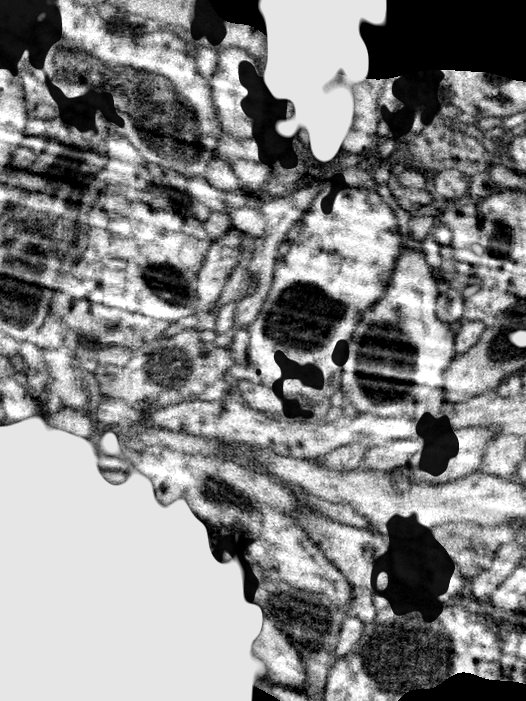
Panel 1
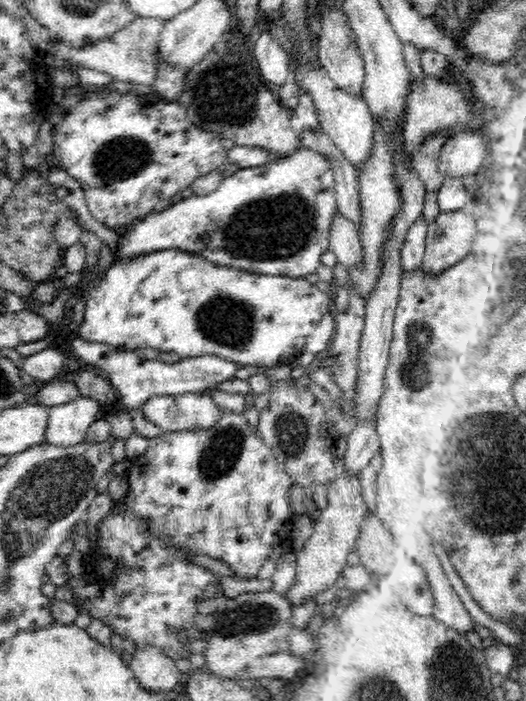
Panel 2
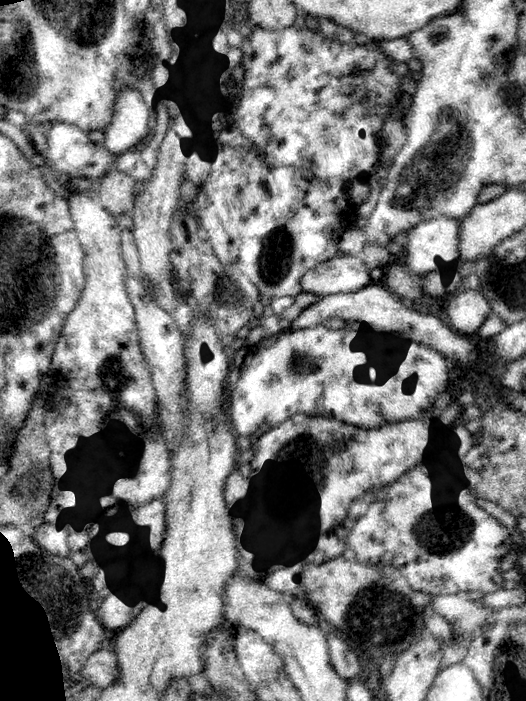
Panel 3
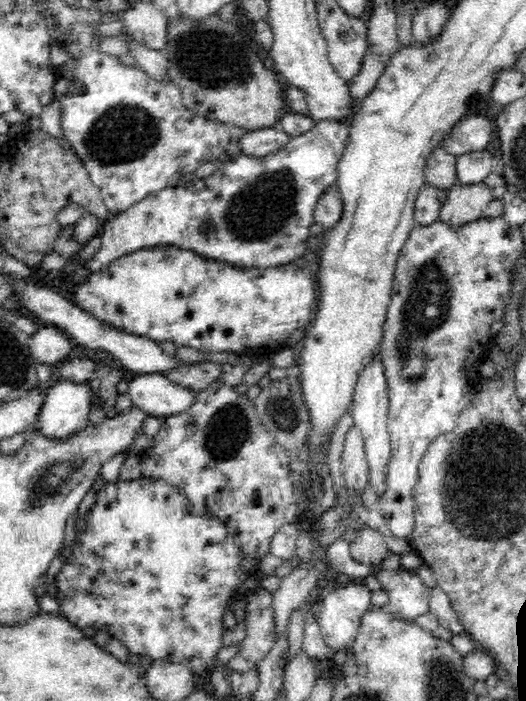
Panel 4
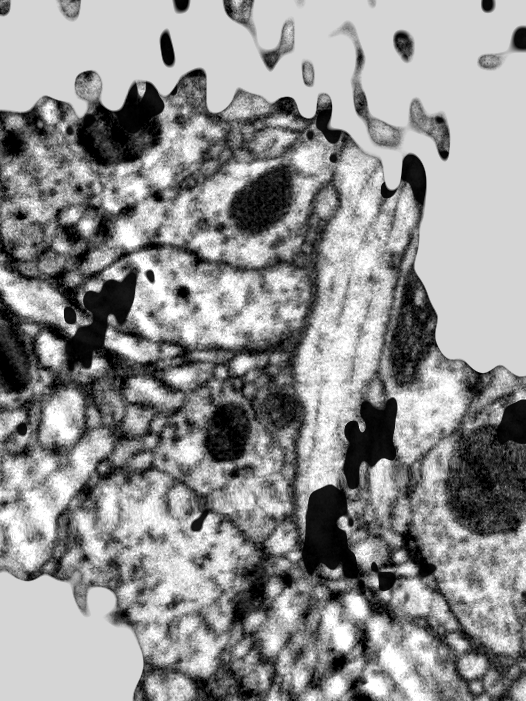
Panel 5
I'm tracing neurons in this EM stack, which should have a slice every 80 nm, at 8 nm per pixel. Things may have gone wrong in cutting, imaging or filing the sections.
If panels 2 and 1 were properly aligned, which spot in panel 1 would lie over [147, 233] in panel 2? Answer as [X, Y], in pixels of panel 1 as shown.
[416, 253]

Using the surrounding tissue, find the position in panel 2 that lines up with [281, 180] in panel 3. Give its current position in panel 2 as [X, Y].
[196, 520]

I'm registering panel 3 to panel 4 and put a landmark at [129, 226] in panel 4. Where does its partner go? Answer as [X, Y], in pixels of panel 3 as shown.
[413, 446]

